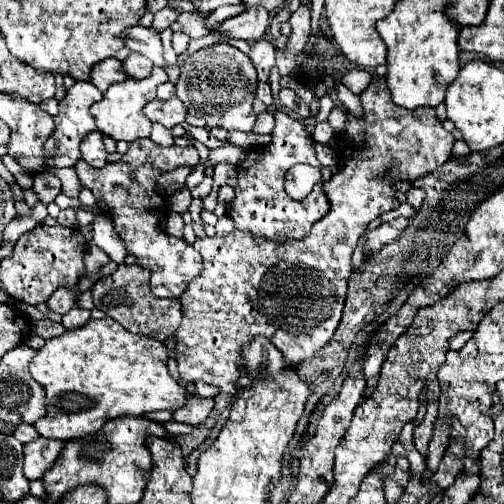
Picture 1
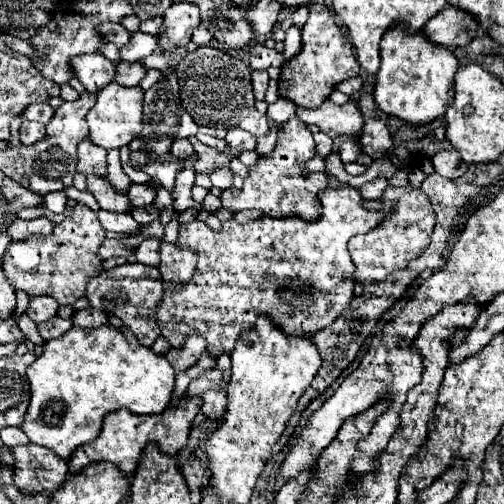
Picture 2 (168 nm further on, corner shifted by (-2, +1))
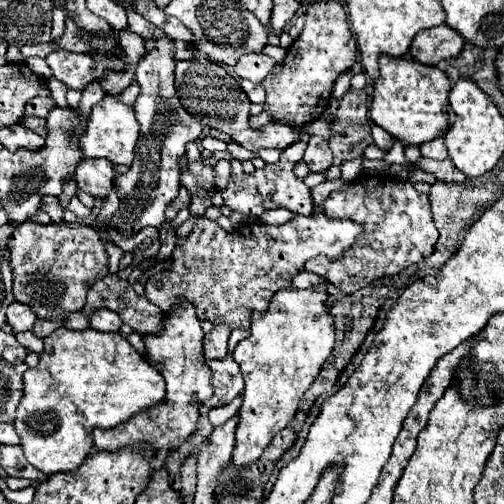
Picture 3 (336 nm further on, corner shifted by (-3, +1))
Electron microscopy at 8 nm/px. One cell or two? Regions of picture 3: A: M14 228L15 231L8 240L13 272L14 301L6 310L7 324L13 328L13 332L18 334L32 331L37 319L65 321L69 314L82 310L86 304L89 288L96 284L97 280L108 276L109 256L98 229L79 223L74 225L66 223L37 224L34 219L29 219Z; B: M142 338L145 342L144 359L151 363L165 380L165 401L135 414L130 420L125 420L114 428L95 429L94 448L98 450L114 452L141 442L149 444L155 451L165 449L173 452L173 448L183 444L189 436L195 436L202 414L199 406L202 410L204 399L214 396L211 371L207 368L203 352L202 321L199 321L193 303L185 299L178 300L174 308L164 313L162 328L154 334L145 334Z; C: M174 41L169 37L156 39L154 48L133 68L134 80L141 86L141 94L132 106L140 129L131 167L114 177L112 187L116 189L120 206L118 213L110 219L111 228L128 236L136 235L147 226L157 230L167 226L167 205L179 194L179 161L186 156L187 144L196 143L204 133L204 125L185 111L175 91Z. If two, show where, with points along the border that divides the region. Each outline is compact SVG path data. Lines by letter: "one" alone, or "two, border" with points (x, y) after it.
A: two, border (14, 301), (24, 303), (38, 318)
B: one
C: one

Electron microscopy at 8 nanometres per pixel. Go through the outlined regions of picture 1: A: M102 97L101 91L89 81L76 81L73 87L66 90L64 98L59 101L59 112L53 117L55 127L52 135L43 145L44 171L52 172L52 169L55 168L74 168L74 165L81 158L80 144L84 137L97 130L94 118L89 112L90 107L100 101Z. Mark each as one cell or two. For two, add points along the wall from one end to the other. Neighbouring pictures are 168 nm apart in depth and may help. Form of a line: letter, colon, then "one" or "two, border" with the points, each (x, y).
A: one

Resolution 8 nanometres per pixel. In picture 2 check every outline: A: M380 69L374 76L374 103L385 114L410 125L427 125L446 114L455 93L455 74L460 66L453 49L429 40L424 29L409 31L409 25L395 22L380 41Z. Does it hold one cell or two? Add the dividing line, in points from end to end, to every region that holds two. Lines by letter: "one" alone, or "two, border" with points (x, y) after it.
A: one

